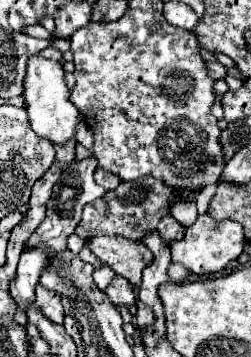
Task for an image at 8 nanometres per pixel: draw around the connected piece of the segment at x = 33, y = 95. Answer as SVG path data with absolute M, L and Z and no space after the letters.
M32 56L28 60L28 72L24 78L24 96L26 96L26 110L30 116L32 130L38 136L50 140L52 144L60 144L60 146L76 138L80 112L70 102L70 90L64 84L64 70L58 62L46 60L42 56Z

